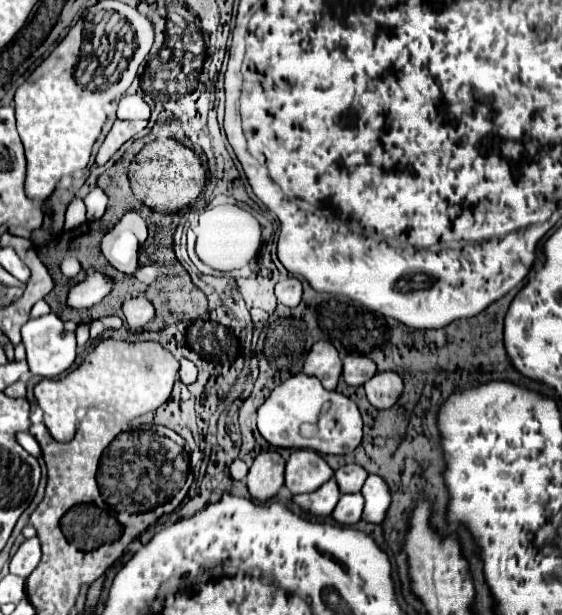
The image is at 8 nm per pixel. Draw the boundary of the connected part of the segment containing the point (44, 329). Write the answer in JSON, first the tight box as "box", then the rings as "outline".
{"box":[21,313,75,377],"outline":[[[47,313],[37,319],[29,319],[21,327],[23,343],[27,347],[27,363],[33,375],[57,377],[67,371],[75,361],[75,333],[63,327],[63,321],[55,313]]]}

